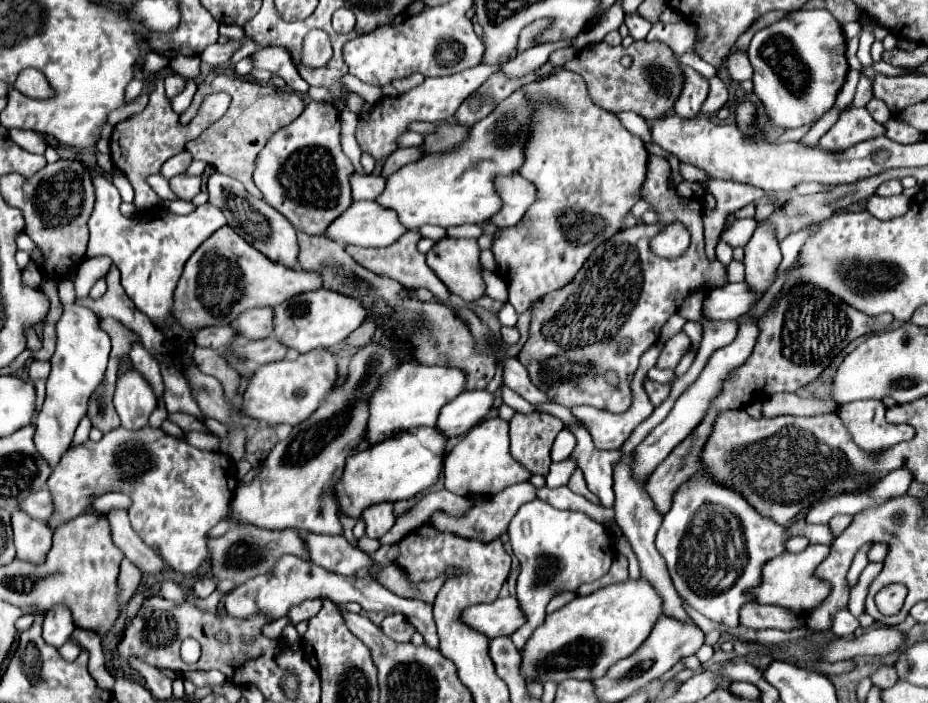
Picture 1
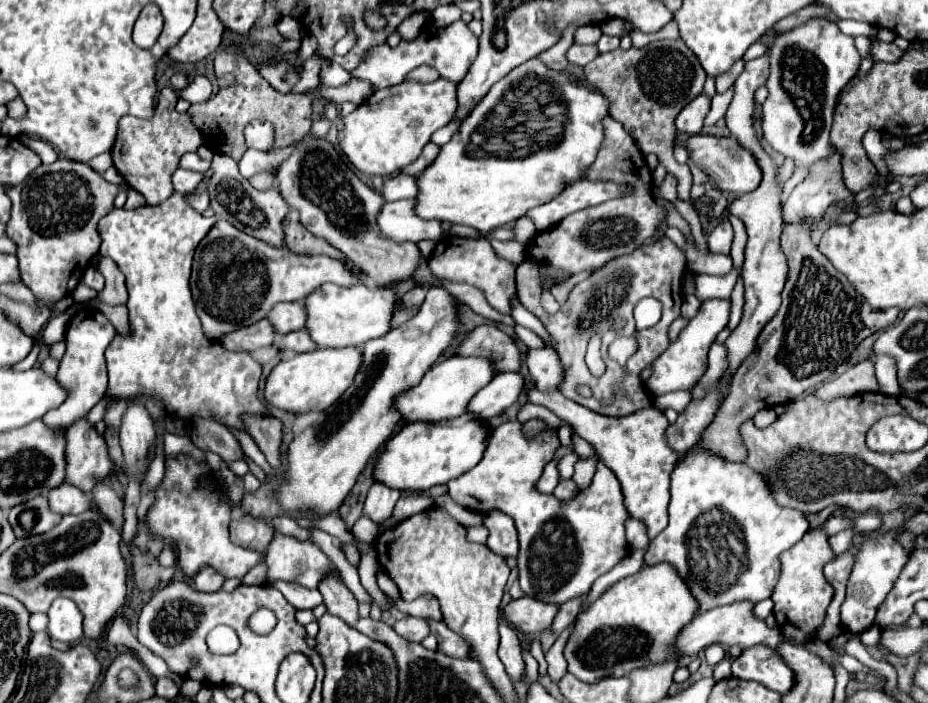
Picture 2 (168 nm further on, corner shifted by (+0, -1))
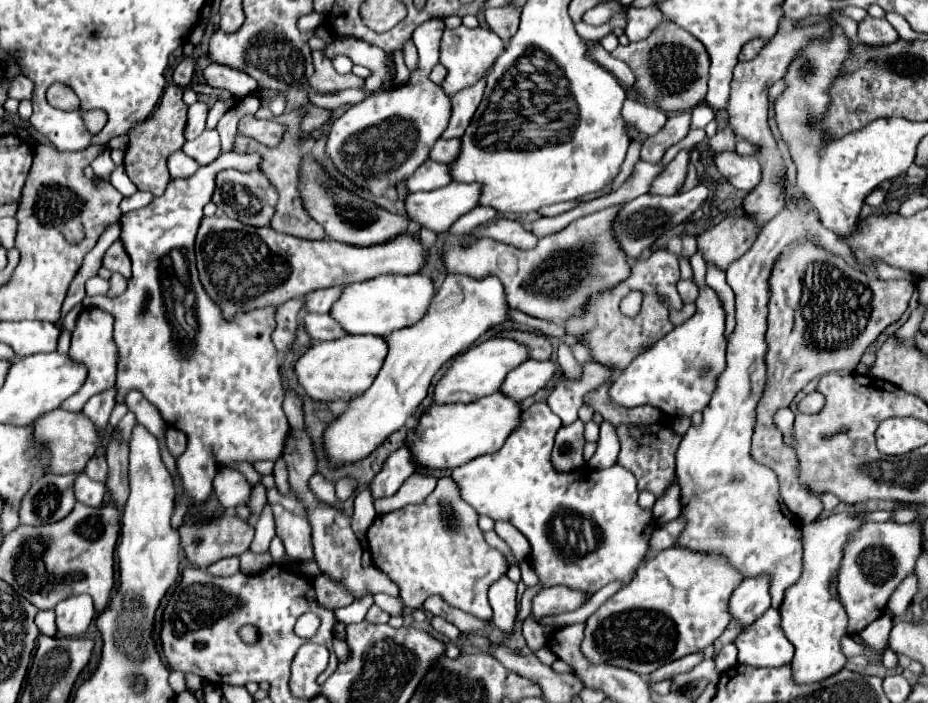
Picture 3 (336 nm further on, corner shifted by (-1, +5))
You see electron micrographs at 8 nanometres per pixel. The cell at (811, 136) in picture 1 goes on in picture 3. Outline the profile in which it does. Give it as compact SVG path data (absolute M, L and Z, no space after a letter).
M867 16L859 24L859 44L865 46L889 46L897 42L899 36L895 28L885 18L871 18Z

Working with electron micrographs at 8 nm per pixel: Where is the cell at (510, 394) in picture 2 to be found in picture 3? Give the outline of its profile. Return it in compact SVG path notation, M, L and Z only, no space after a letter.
M527 360L525 364L513 368L509 376L505 376L505 384L501 384L501 394L511 396L511 400L525 400L541 390L555 376L553 362L537 362Z

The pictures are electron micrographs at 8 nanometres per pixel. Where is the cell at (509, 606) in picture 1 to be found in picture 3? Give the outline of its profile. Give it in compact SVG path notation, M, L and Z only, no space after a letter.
M553 586L539 590L531 600L531 616L541 622L545 616L557 616L583 606L587 600L585 592L571 590L565 586Z

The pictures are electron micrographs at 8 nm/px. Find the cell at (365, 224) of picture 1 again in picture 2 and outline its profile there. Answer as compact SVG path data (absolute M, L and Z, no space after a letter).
M396 200L386 202L380 212L378 226L386 238L396 240L440 240L444 236L444 228L440 220L424 220L416 212L416 200Z

